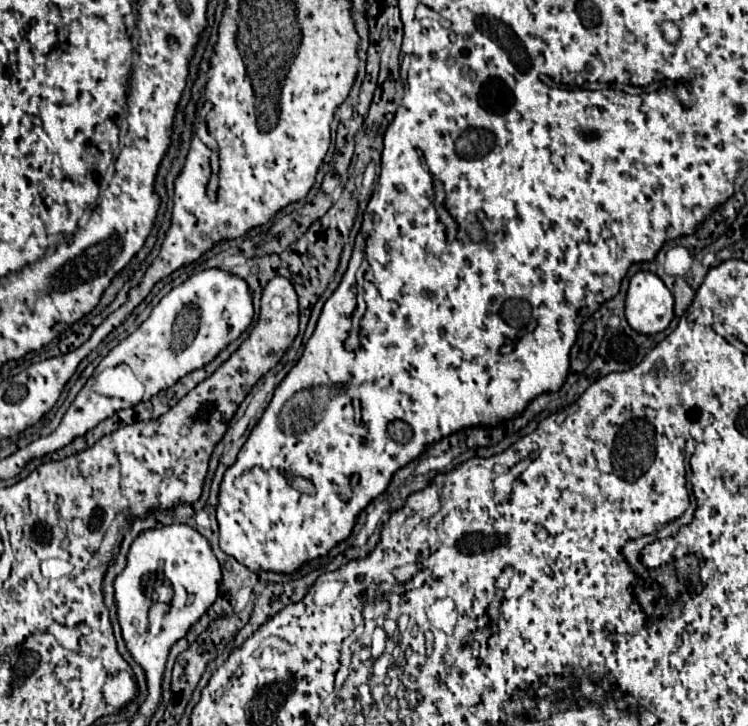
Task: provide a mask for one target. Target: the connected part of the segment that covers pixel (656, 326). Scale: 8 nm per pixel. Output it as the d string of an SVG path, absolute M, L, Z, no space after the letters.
M638 271L630 279L626 295L626 321L642 333L654 335L664 331L674 319L674 297L668 287L650 271Z

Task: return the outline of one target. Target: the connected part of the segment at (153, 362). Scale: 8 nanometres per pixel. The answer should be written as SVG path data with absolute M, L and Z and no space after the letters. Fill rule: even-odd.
M206 269L200 271L196 275L192 275L188 281L184 281L182 285L174 287L150 313L150 317L124 341L120 341L96 367L96 371L102 371L106 367L116 367L120 363L126 365L134 365L134 367L142 367L138 369L146 393L144 393L144 401L152 399L154 395L158 395L158 391L164 391L166 387L172 387L178 379L182 379L182 375L188 375L190 371L196 371L204 365L208 365L230 341L234 341L252 321L254 315L254 307L252 307L252 297L248 293L248 285L244 279L230 275L226 271L220 269ZM172 341L182 341L182 349L174 351L172 349Z

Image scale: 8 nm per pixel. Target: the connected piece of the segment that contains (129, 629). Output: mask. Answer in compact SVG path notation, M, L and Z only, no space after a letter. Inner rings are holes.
M166 525L144 531L132 543L124 573L114 581L122 637L134 661L146 671L148 693L162 693L162 675L176 641L214 605L222 569L204 535L188 525ZM170 587L170 601L160 601L160 589Z

